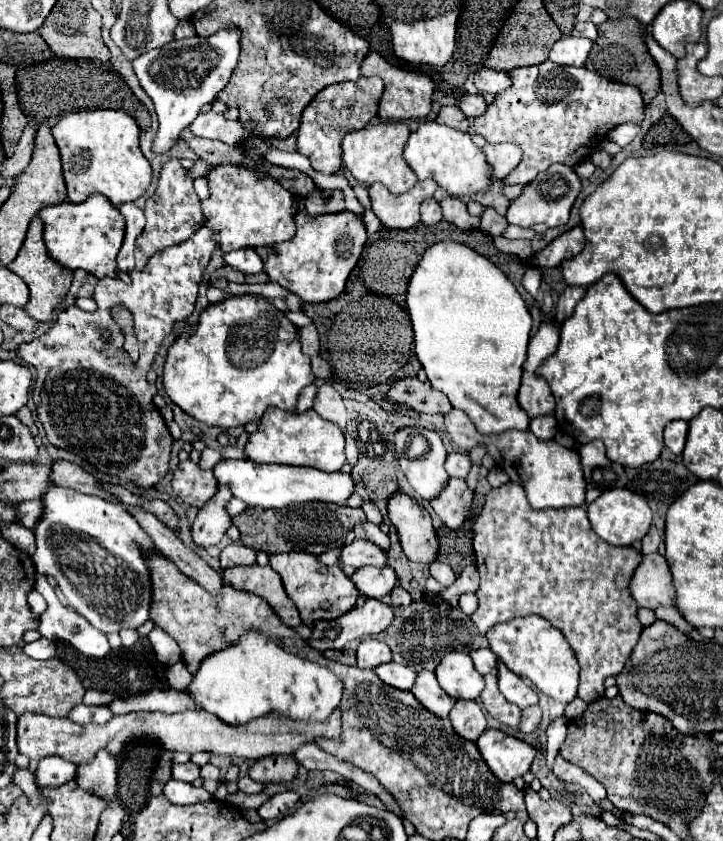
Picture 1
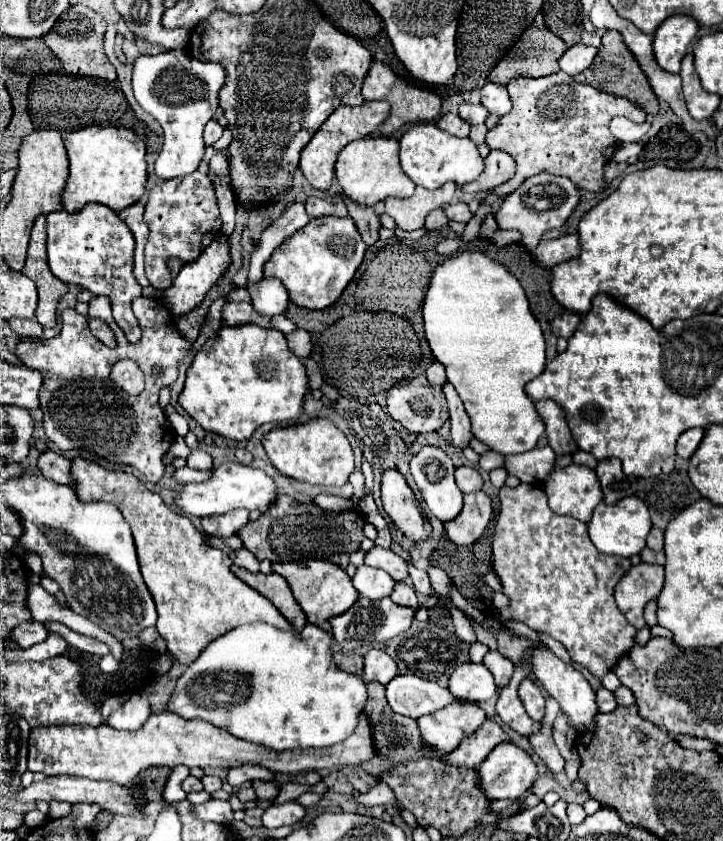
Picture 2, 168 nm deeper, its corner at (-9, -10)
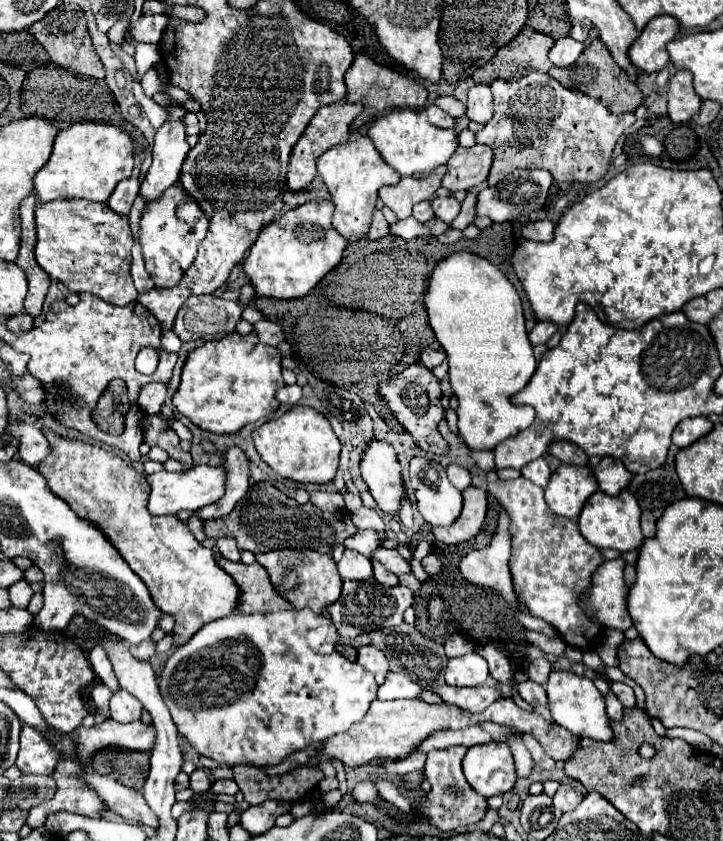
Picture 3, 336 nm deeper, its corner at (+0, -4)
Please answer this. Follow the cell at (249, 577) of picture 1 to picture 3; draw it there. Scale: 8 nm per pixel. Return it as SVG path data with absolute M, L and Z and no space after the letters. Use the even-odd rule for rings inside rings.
M219 553L215 555L217 565L233 577L235 585L239 587L239 603L237 613L253 613L253 611L279 611L279 609L293 609L289 601L285 601L277 591L273 591L273 585L269 583L267 571L259 565L245 565L245 563L233 563L223 559Z

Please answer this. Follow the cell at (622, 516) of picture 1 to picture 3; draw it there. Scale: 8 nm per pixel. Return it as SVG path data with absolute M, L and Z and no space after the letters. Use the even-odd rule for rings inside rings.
M625 489L621 491L621 495L617 497L609 497L603 491L593 493L581 515L579 515L579 531L581 535L595 547L599 549L617 549L617 551L633 551L643 543L643 535L641 535L641 527L639 527L639 515L641 509L635 501L635 497Z

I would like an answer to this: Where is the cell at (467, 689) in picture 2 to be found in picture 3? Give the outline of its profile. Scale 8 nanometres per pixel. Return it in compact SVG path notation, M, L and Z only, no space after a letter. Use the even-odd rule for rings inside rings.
M467 653L455 659L449 659L445 667L445 681L455 687L475 687L483 685L489 677L485 659L479 653Z

